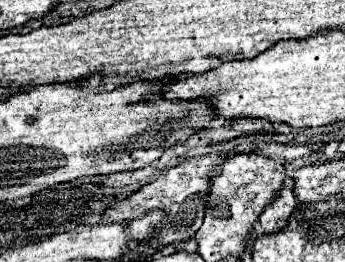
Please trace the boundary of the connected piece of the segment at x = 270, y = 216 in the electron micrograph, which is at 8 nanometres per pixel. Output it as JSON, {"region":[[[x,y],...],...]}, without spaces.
{"region":[[[283,187],[279,193],[279,201],[275,201],[271,207],[265,207],[265,211],[259,217],[259,223],[263,227],[263,233],[279,233],[287,227],[287,219],[295,209],[295,195],[289,187]]]}

